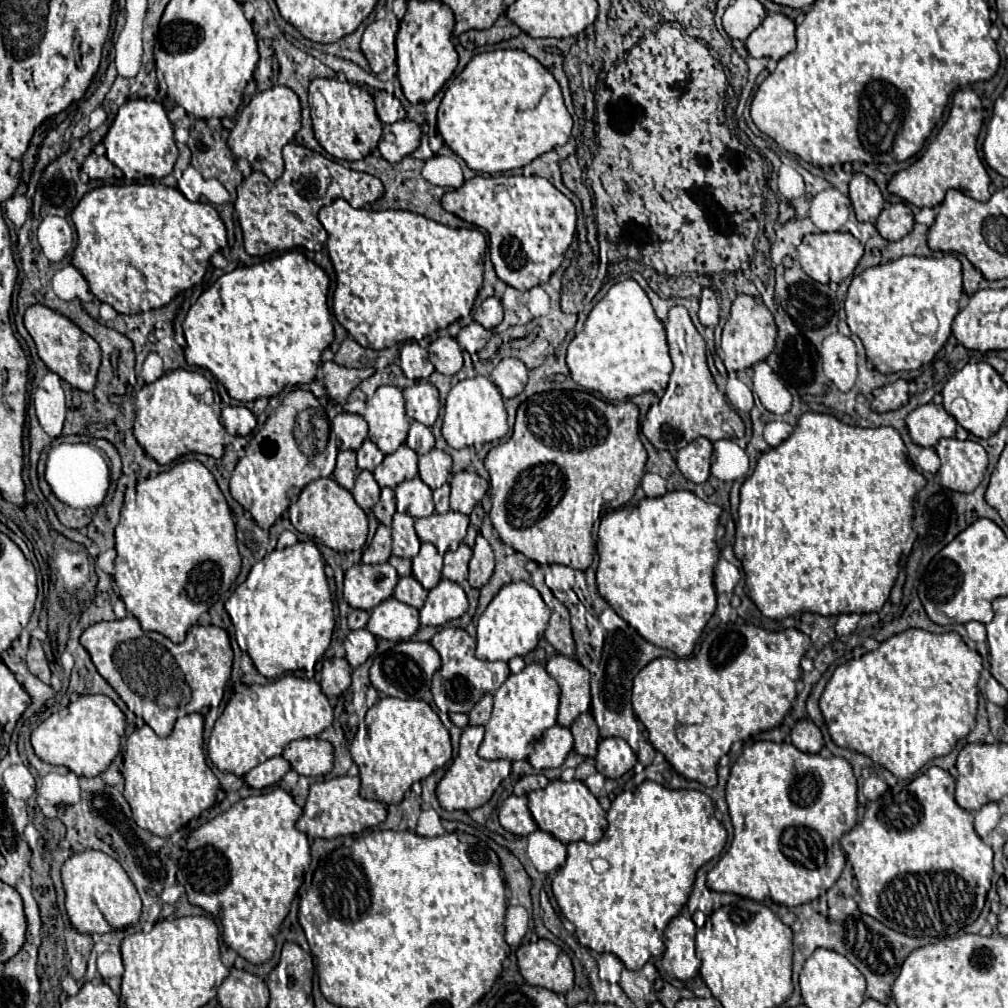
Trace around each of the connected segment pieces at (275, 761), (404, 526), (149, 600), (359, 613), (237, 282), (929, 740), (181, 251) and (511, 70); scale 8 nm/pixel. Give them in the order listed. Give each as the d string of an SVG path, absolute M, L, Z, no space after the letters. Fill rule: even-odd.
M273 757L273 759L267 759L263 761L261 765L257 765L255 769L251 769L249 773L243 775L245 783L249 787L255 787L255 789L263 789L263 787L269 787L269 785L275 785L281 781L281 777L291 769L289 761L283 759L283 757Z
M395 513L391 533L393 533L393 555L413 559L419 553L421 541L413 529L413 517L411 515Z
M195 459L193 461L181 461L181 463L173 465L169 471L163 471L163 473L151 477L151 479L137 481L137 485L126 489L121 508L121 521L119 521L117 529L115 529L115 549L117 549L117 559L115 559L113 579L117 583L117 587L119 587L119 593L121 593L121 599L123 599L125 607L127 607L127 611L133 613L141 621L141 627L145 631L163 633L173 643L183 643L189 627L193 627L197 623L199 615L209 611L209 607L233 585L233 581L237 579L239 569L241 569L241 557L239 557L237 539L235 539L235 523L233 523L233 517L231 517L229 505L227 505L221 489L217 487L215 477L211 475L211 471L201 461L195 461Z
M355 609L353 613L349 613L349 627L351 629L363 629L369 621L369 613L363 609Z
M287 251L275 259L251 267L237 267L221 275L201 297L191 305L183 331L187 339L185 359L189 365L203 367L225 385L227 393L243 403L259 397L273 397L285 387L313 383L321 365L321 353L334 340L334 325L327 305L329 277L325 271L307 259L301 251Z
M907 629L893 635L883 641L879 649L839 665L831 675L819 699L829 735L839 747L863 753L889 769L895 777L907 779L933 757L949 755L955 743L975 727L977 681L983 669L981 663L981 655L969 649L957 633L937 635L923 629Z
M161 183L97 187L79 201L73 211L73 223L77 229L77 247L71 263L83 273L91 293L99 301L109 303L117 313L125 315L165 307L175 295L197 285L207 273L211 255L227 247L225 227L213 205L189 203L181 191Z
M499 49L499 51L487 51L487 53L479 53L475 55L467 67L451 81L451 85L447 87L445 91L445 97L439 105L437 113L437 130L443 135L443 141L445 145L457 153L467 165L469 169L473 171L485 171L485 173L503 173L503 171L509 171L509 169L517 169L517 167L525 167L527 163L531 163L535 157L559 147L559 145L565 145L567 139L571 137L571 127L573 127L573 121L571 121L571 115L563 103L563 95L561 95L561 87L559 83L553 79L550 71L547 71L535 57L531 57L529 53L525 51L519 51L519 49Z

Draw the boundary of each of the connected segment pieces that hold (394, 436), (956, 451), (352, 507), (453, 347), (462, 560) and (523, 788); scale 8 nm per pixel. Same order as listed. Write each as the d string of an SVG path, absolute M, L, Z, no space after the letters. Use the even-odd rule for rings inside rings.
M379 387L375 395L367 399L363 417L369 423L369 439L381 449L383 455L391 455L401 443L405 443L409 417L405 415L405 399L399 387Z
M941 439L937 445L937 455L941 459L939 483L951 491L971 493L987 471L987 453L977 441Z
M327 477L327 479L317 479L317 481L311 481L303 493L299 495L297 503L293 503L289 507L289 519L293 523L293 527L299 531L299 533L305 533L305 535L311 535L315 539L319 539L321 543L325 543L327 547L335 549L335 551L355 551L355 549L361 549L367 541L367 515L361 511L361 507L357 507L353 495L343 489L335 479Z
M437 337L429 345L429 359L443 375L455 375L463 367L463 353L453 337Z
M461 543L457 551L449 551L445 555L445 565L443 565L443 577L451 579L455 583L463 583L467 579L467 563L471 559L471 549Z
M525 775L515 785L517 795L527 795L527 793L531 793L535 789L541 789L541 775Z

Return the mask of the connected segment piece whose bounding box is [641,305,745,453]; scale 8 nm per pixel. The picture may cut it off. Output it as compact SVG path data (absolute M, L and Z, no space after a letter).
M671 307L669 309L669 317L665 321L665 329L667 329L667 343L669 343L669 353L673 359L673 373L669 379L669 385L665 389L665 395L661 397L661 401L657 403L655 409L651 409L641 425L643 435L657 447L657 449L667 449L671 453L675 453L679 447L687 447L691 441L695 441L697 437L707 437L709 441L719 441L719 439L739 439L745 435L745 425L741 421L741 417L731 409L731 405L727 403L725 395L719 393L713 375L707 367L707 349L705 349L705 341L699 335L699 331L695 329L689 311L685 307Z

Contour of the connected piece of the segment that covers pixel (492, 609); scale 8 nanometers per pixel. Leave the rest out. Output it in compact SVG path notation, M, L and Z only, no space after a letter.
M515 581L501 587L501 591L493 597L493 601L487 605L485 613L479 617L477 623L477 659L483 661L509 661L513 657L523 657L531 653L543 631L549 623L549 607L541 599L539 591L525 583Z

